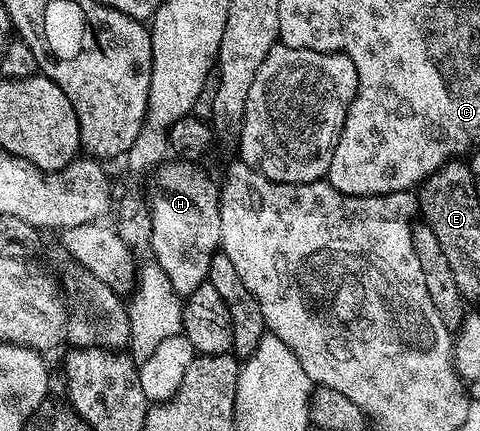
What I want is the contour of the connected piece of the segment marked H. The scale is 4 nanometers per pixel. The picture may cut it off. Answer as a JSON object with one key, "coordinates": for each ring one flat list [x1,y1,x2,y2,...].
{"coordinates":[[164,162,151,173,146,201,149,217,152,220,152,248,156,255,158,266,166,272,170,283,179,294,187,294,198,285,205,283,210,270,212,255,220,248,220,190,217,181,211,180,200,168,195,168,192,162]]}

